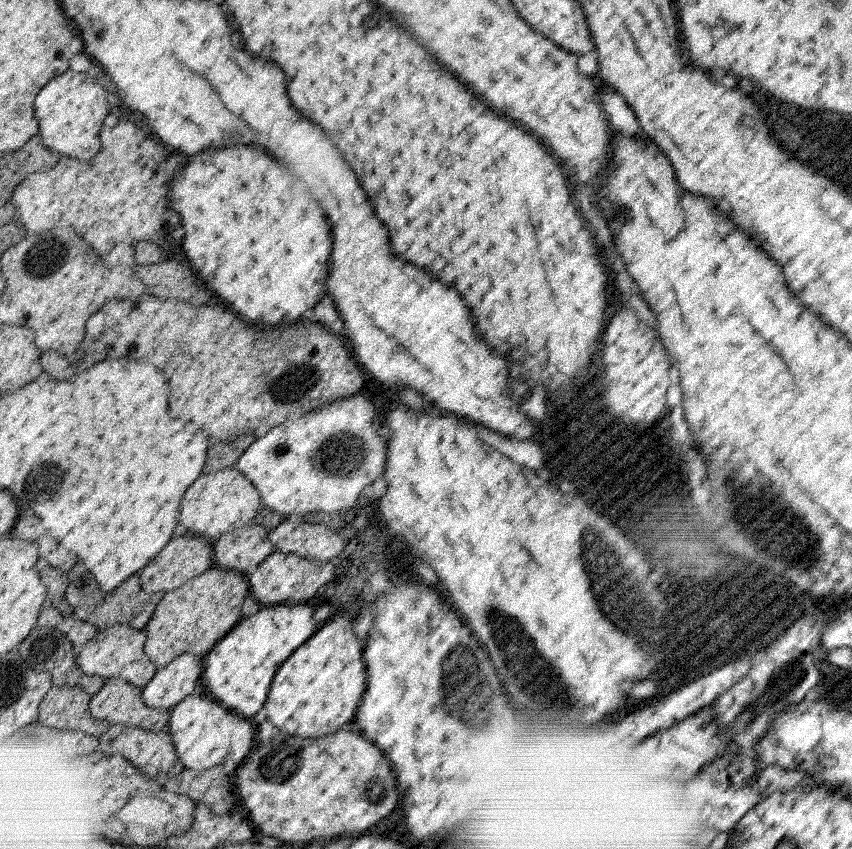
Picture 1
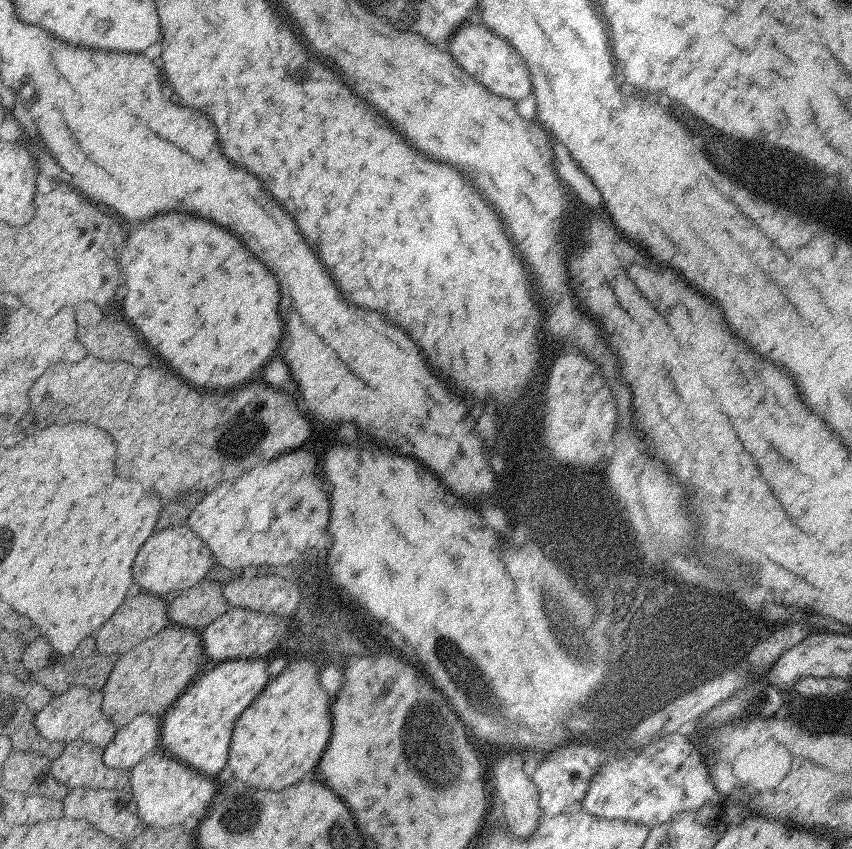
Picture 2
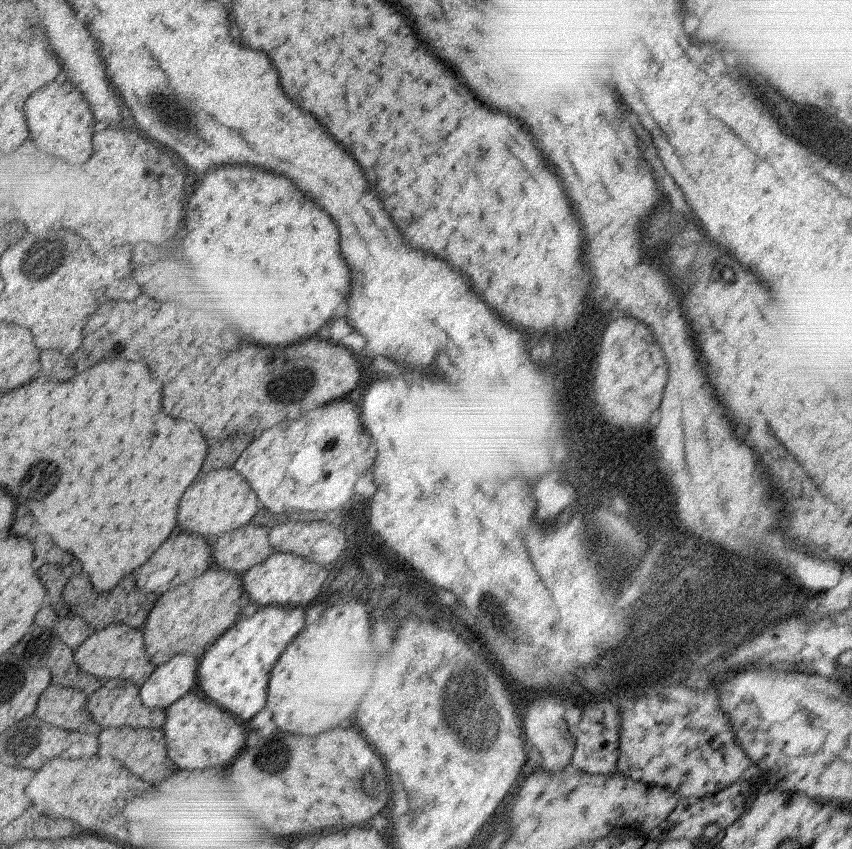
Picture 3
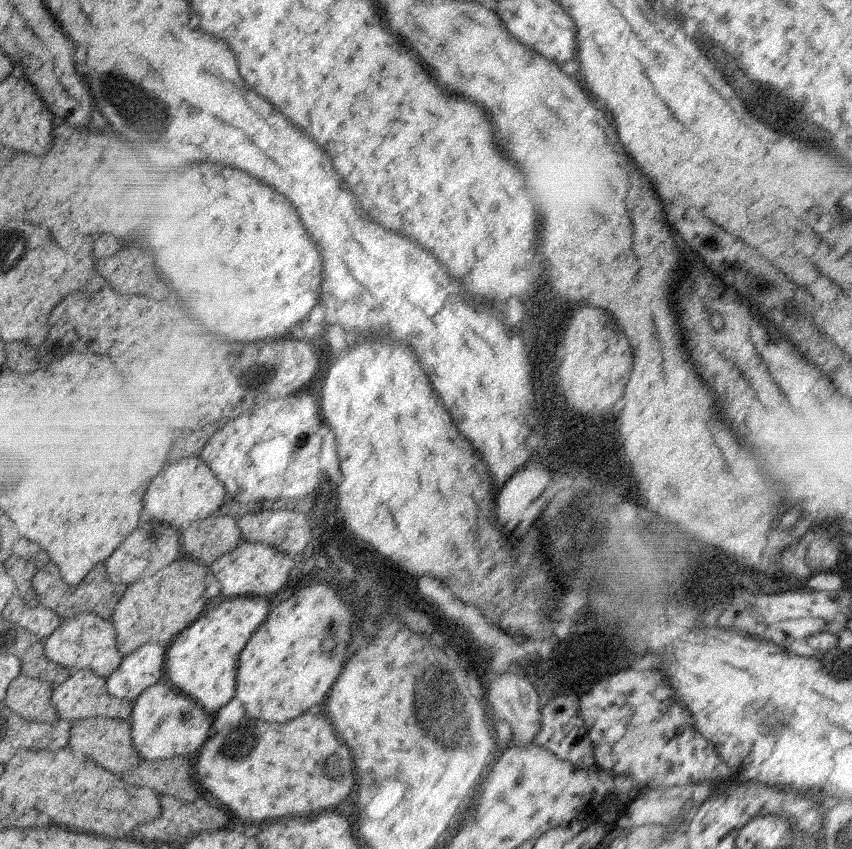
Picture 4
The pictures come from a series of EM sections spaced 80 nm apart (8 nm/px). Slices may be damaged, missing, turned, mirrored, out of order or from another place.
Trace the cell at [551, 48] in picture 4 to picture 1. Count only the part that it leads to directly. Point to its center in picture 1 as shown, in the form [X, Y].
[562, 18]

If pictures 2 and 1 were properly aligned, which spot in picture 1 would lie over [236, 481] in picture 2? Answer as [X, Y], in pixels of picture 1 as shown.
[286, 426]

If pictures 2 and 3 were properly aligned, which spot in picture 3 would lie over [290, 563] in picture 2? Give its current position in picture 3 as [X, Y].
[336, 510]

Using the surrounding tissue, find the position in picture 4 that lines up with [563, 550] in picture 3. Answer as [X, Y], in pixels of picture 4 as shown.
[531, 536]

